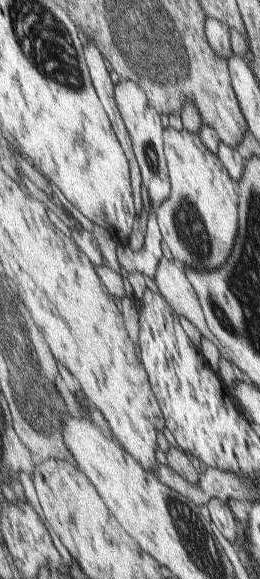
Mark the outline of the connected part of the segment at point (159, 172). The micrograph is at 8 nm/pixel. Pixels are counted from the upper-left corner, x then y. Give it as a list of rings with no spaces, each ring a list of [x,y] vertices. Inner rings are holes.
[[[124,82],[116,86],[114,91],[116,103],[131,135],[134,151],[142,168],[144,186],[149,192],[153,208],[156,210],[172,195],[172,180],[164,151],[165,125],[163,126],[163,118],[161,118],[161,113],[149,104],[147,94],[143,92],[141,86],[137,86],[136,82]]]

